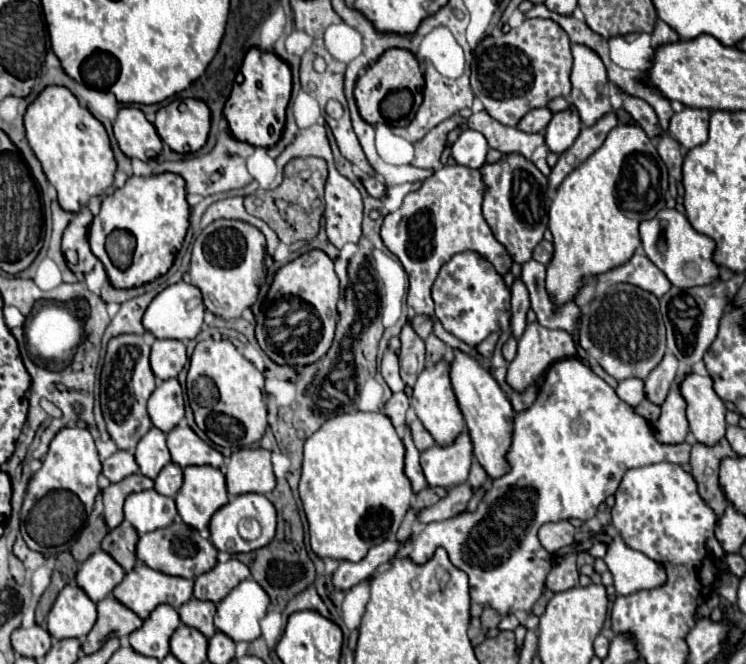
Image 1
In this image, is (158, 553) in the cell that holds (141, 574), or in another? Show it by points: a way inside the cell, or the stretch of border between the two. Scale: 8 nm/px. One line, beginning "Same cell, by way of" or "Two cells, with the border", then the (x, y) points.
Two cells, with the border (137, 561), (143, 562), (152, 570), (164, 572), (164, 574), (169, 574), (170, 576), (194, 579)

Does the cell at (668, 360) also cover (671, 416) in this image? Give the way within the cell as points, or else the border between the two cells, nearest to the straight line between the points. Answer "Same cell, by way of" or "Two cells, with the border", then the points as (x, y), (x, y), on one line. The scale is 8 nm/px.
Two cells, with the border (661, 407), (661, 405), (666, 401), (666, 398), (668, 397), (670, 388), (673, 386), (673, 383), (675, 382), (679, 369)

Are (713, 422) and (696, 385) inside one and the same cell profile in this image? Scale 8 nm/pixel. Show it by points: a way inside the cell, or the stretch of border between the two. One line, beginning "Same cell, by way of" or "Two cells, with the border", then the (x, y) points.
Same cell, by way of (715, 403)

